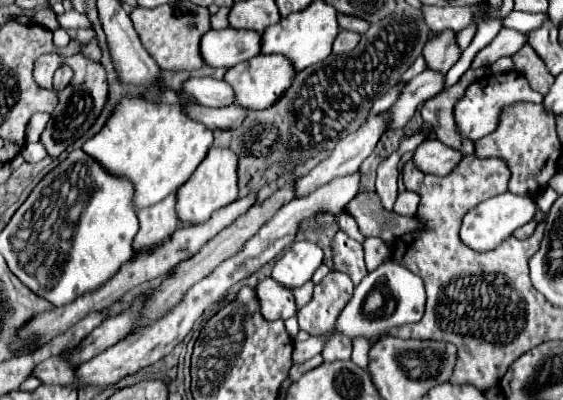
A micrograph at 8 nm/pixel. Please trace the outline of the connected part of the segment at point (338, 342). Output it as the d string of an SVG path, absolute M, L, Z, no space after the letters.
M333 335L321 355L325 361L345 361L351 357L351 341L347 337Z

